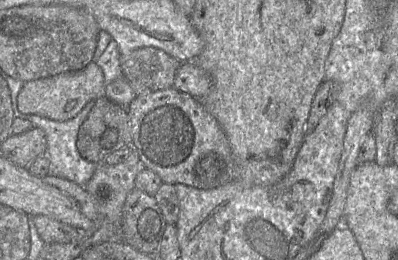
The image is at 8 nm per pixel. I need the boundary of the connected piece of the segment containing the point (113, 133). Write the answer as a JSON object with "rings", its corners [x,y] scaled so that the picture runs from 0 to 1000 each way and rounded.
{"rings":[[[269,373],[241,381],[196,504],[191,562],[201,596],[224,623],[256,627],[274,592],[329,558],[319,412]]]}

